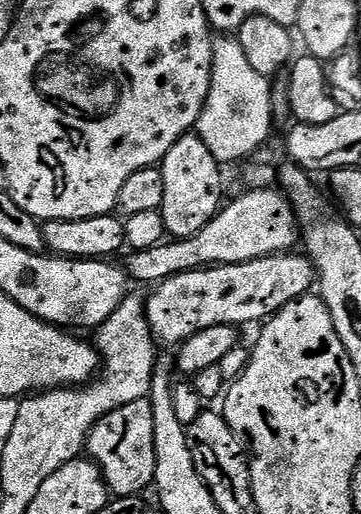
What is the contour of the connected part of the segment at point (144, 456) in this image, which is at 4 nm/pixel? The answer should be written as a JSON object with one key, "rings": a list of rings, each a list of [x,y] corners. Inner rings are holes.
{"rings":[[[149,398],[120,406],[106,415],[106,447],[92,452],[93,458],[102,468],[102,476],[111,492],[118,497],[138,495],[154,482],[156,469],[155,441],[153,440],[152,405]]]}

